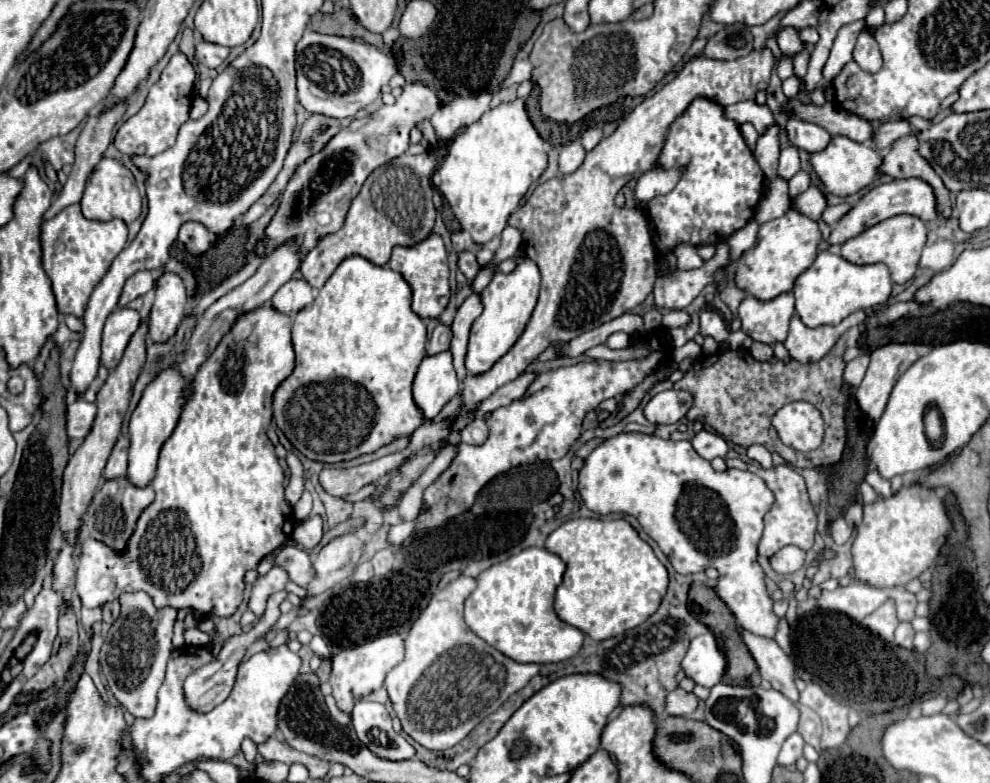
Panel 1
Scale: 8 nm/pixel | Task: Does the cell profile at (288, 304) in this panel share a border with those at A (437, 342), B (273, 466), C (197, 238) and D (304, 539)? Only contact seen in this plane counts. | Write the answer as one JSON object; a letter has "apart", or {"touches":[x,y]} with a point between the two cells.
{"A":"apart","B":{"touches":[280,311]},"C":"apart","D":"apart"}

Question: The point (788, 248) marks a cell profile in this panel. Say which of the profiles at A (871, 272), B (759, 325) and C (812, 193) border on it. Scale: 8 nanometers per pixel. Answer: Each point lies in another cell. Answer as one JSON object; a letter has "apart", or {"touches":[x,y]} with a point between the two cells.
{"A":{"touches":[803,270]},"B":{"touches":[768,299]},"C":{"touches":[803,214]}}

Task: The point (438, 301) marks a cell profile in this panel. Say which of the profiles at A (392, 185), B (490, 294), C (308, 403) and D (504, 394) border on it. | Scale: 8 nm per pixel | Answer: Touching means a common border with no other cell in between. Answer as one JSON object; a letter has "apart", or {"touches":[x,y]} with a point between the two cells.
{"A":{"touches":[407,247]},"B":"apart","C":{"touches":[410,290]},"D":"apart"}

